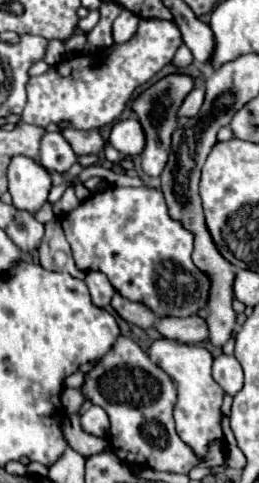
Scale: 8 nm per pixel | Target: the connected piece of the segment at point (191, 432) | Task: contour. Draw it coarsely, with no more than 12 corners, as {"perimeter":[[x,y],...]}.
{"perimeter":[[159,338],[149,356],[177,384],[179,438],[199,460],[223,444],[223,390],[201,346]]}

